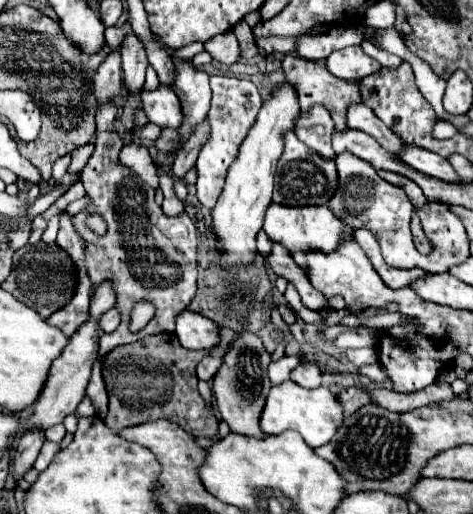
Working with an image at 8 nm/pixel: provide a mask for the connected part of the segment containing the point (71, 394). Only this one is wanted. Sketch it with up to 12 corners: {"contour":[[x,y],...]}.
{"contour":[[103,281],[89,319],[53,361],[25,429],[75,413],[99,353],[101,315],[117,293]]}

